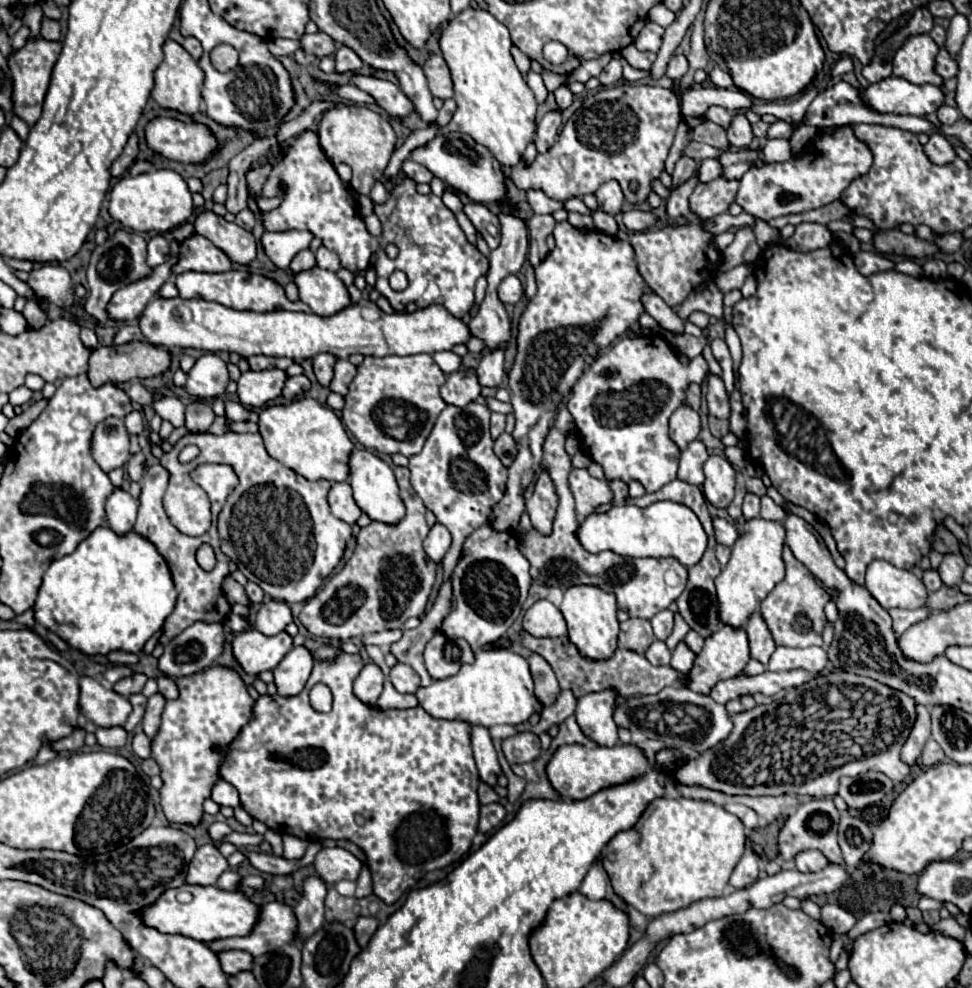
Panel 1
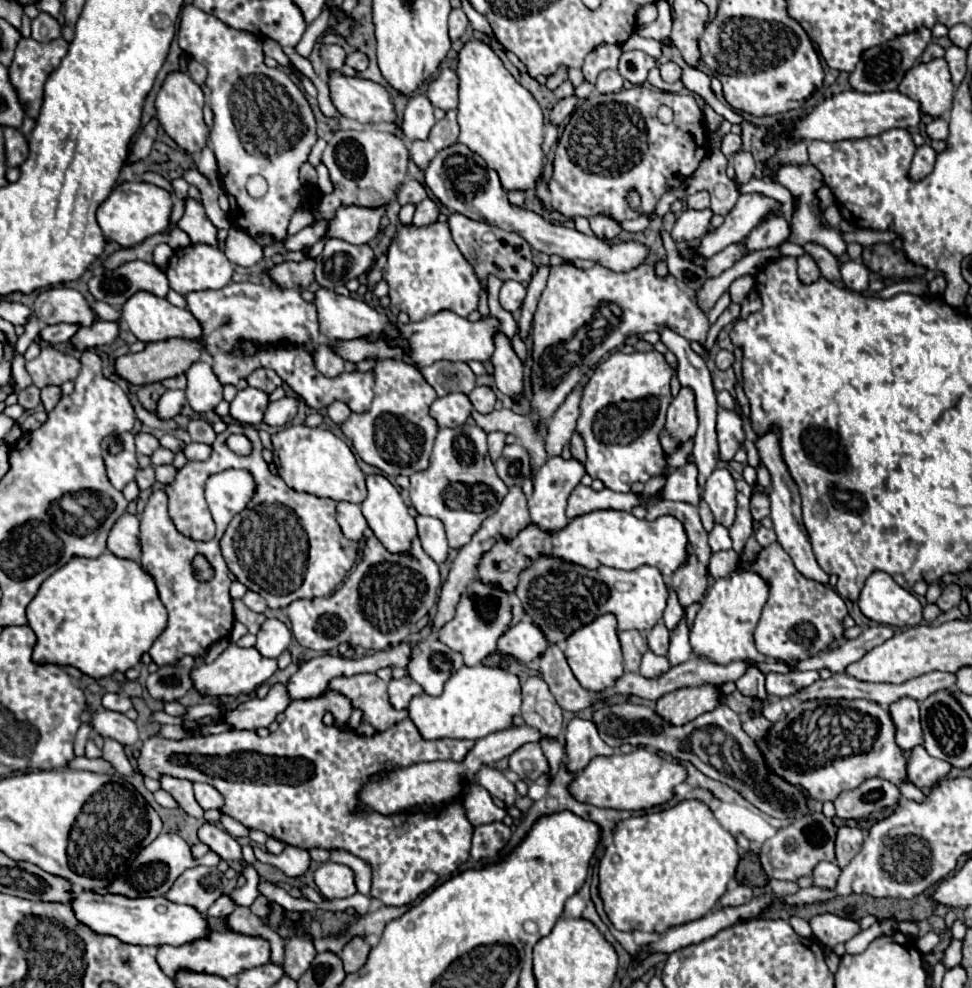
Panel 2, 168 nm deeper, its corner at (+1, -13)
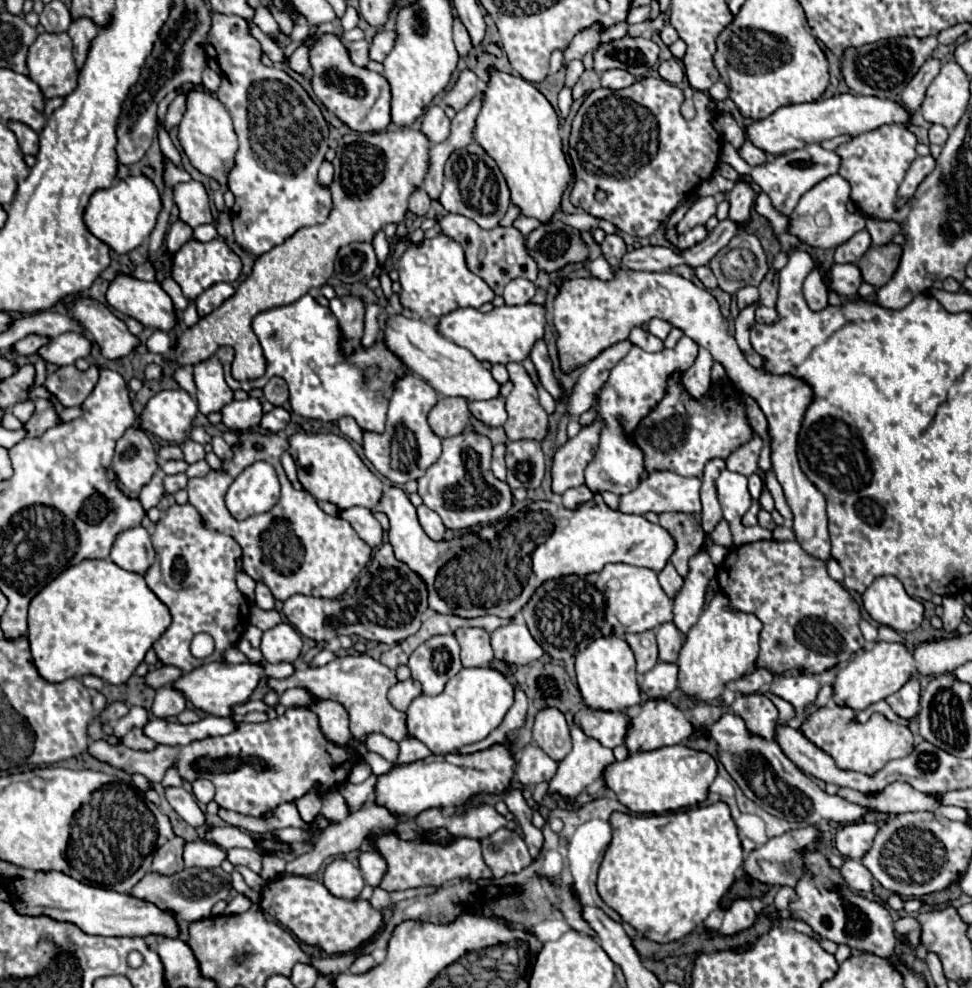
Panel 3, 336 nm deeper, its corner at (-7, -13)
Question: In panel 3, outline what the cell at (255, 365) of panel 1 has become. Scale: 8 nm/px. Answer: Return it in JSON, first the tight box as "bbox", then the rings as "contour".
{"bbox":[263,376,289,406],"contour":[[[273,376],[273,378],[265,384],[263,394],[265,394],[265,398],[267,398],[271,404],[275,404],[275,406],[285,406],[285,402],[287,402],[287,398],[289,398],[287,384],[285,384],[285,380],[279,378],[279,376]]]}

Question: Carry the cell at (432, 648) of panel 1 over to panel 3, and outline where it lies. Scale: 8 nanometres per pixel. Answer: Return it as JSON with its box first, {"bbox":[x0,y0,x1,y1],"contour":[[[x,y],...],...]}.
{"bbox":[409,636,453,696],"contour":[[[437,636],[437,638],[429,638],[427,642],[423,642],[409,658],[409,668],[411,668],[411,676],[415,680],[421,682],[423,686],[423,694],[429,694],[429,696],[437,696],[443,692],[445,688],[445,682],[449,680],[447,672],[439,672],[435,666],[433,666],[433,656],[435,656],[435,650],[441,648],[441,646],[447,646],[447,640],[453,638],[453,636]]]}

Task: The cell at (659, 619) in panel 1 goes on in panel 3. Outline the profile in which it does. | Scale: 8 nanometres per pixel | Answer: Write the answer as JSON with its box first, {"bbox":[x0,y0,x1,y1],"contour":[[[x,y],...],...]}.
{"bbox":[657,622,683,662],"contour":[[[667,622],[657,628],[657,644],[659,644],[659,660],[677,662],[679,650],[683,646],[683,636],[673,622]]]}

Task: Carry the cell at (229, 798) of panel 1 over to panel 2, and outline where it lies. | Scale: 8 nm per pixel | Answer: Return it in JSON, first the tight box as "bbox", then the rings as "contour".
{"bbox":[193,782,223,810],"contour":[[[197,782],[197,784],[193,784],[193,790],[195,790],[195,800],[199,802],[199,806],[203,810],[209,810],[209,808],[217,808],[219,810],[223,806],[223,798],[213,786]]]}

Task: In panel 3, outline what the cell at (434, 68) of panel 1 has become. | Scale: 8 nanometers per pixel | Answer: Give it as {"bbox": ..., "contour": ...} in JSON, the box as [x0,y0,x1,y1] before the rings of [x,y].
{"bbox":[443,70,479,110],"contour":[[[463,70],[459,74],[455,86],[443,96],[443,102],[447,106],[451,106],[453,110],[461,110],[473,100],[477,90],[479,90],[479,78],[471,70]]]}

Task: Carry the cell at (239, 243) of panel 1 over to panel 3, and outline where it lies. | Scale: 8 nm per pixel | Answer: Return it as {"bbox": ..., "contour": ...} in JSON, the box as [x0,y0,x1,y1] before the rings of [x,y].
{"bbox":[173,180,213,228],"contour":[[[191,180],[187,184],[177,184],[173,188],[173,200],[179,206],[179,218],[187,226],[197,228],[201,224],[211,224],[213,222],[207,190],[203,188],[201,182]]]}

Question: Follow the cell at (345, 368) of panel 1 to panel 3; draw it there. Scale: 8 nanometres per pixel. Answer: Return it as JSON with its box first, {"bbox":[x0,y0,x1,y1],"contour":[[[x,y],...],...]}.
{"bbox":[337,416,363,444],"contour":[[[351,416],[341,418],[337,424],[339,424],[339,430],[341,430],[343,436],[347,436],[349,440],[355,440],[355,442],[361,444],[361,434],[363,434],[363,430],[359,428],[359,424],[357,424]]]}

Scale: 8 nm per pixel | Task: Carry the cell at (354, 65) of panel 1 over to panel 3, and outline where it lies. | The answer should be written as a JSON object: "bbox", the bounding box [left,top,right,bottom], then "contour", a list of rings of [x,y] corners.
{"bbox":[369,32,393,62],"contour":[[[377,32],[369,48],[369,58],[375,62],[383,62],[391,48],[393,48],[393,32]]]}

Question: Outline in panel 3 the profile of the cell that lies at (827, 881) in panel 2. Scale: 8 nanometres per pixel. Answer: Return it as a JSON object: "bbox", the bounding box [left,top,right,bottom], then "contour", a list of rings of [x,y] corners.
{"bbox":[839,860,871,894],"contour":[[[843,860],[843,866],[839,868],[841,876],[845,878],[845,882],[849,884],[849,888],[857,890],[857,892],[863,892],[863,894],[869,894],[871,892],[871,874],[869,870],[865,870],[865,866],[859,862],[859,860]]]}

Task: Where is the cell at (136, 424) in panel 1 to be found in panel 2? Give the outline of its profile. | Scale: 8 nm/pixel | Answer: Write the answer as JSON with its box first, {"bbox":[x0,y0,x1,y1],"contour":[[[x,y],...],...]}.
{"bbox":[135,432,161,456],"contour":[[[143,432],[135,436],[135,442],[137,442],[137,452],[139,452],[139,454],[145,454],[145,456],[151,456],[151,454],[161,446],[155,436],[143,434]]]}

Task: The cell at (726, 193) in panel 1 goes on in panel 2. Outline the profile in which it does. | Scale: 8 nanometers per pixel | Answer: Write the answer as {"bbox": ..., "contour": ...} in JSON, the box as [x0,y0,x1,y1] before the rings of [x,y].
{"bbox":[671,208,713,244],"contour":[[[709,208],[707,210],[683,210],[671,230],[675,244],[683,244],[683,242],[701,238],[705,230],[709,228],[711,216],[713,212]]]}

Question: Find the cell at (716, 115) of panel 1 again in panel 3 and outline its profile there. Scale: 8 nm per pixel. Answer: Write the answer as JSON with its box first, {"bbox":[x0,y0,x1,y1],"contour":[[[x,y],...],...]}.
{"bbox":[739,140,767,166],"contour":[[[749,140],[743,142],[743,146],[739,148],[739,156],[749,164],[749,166],[759,166],[759,164],[765,164],[767,156],[763,150],[759,150],[757,146],[753,146]]]}

